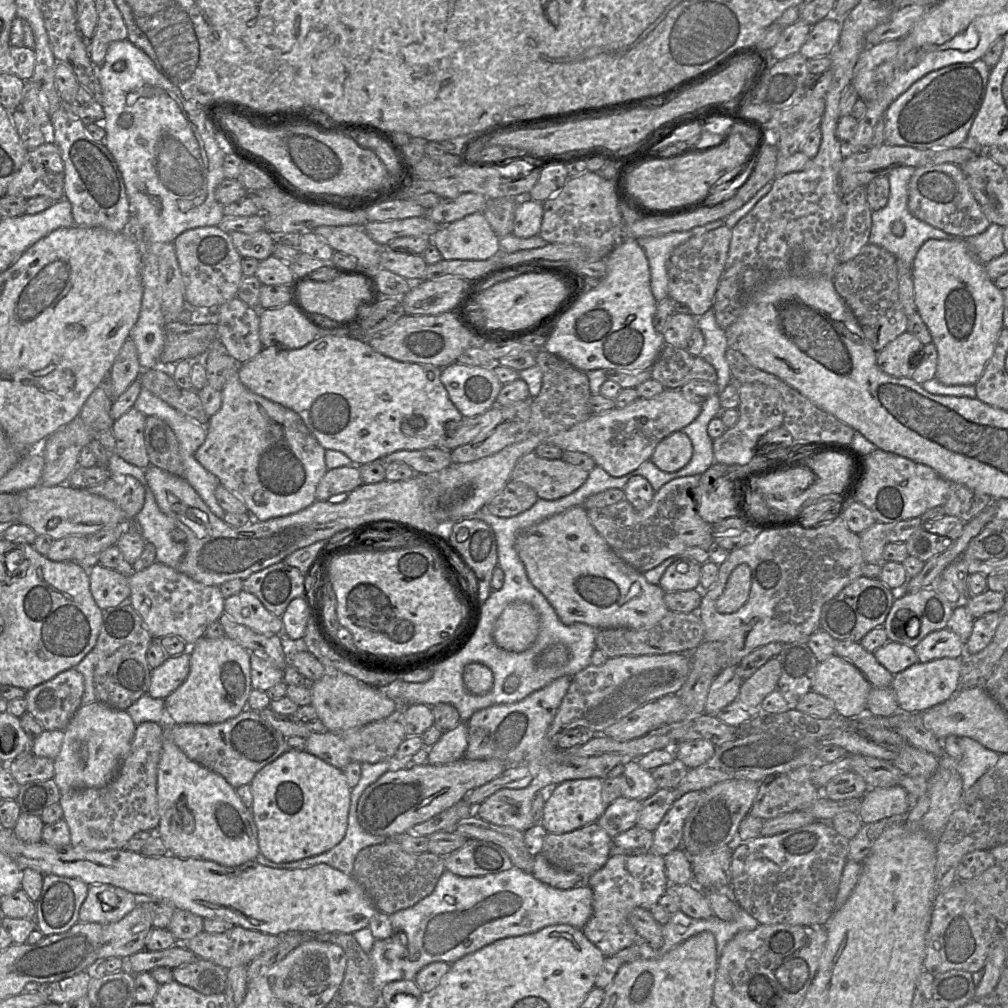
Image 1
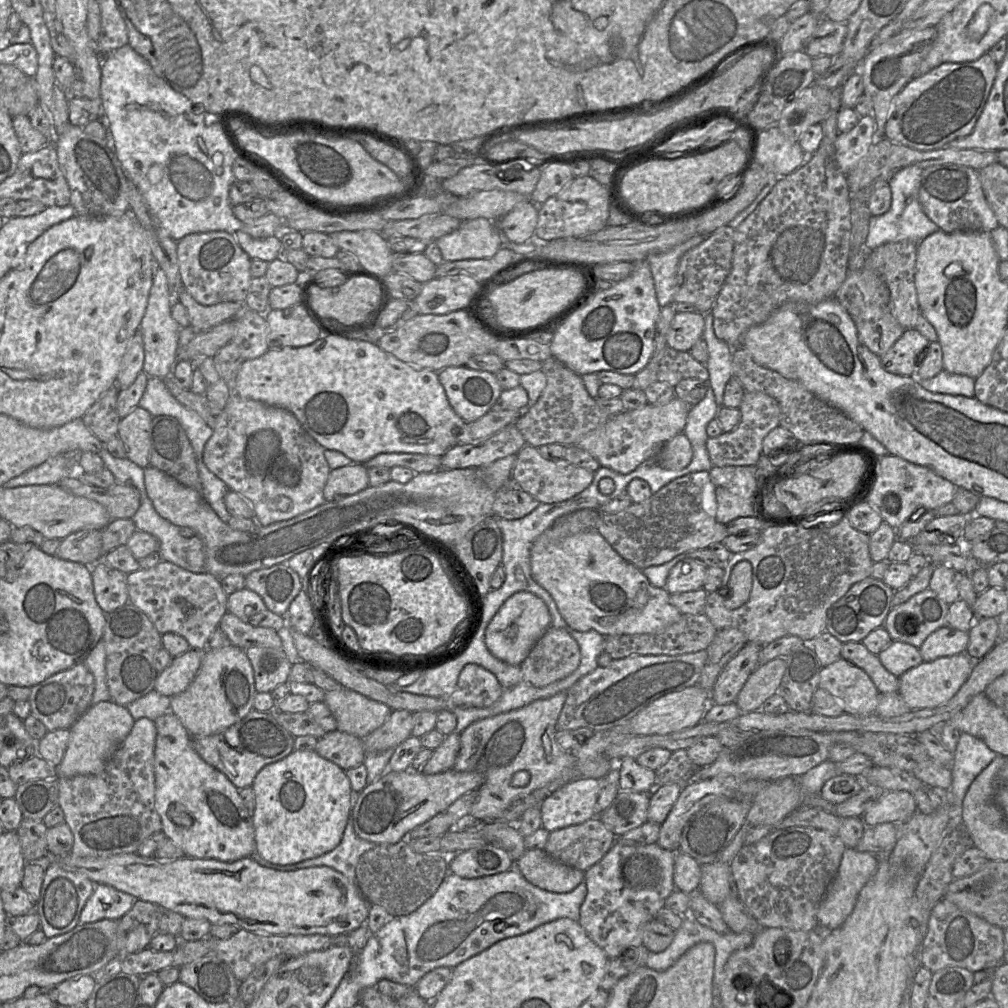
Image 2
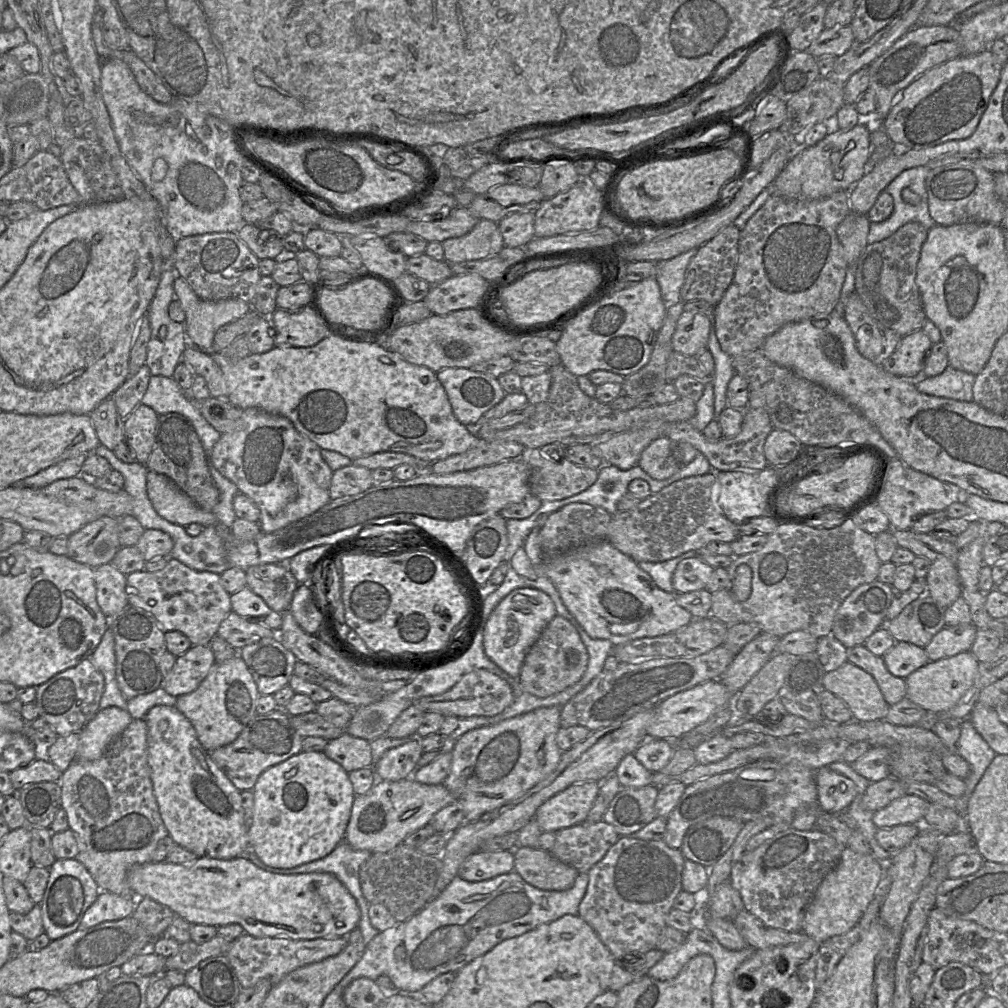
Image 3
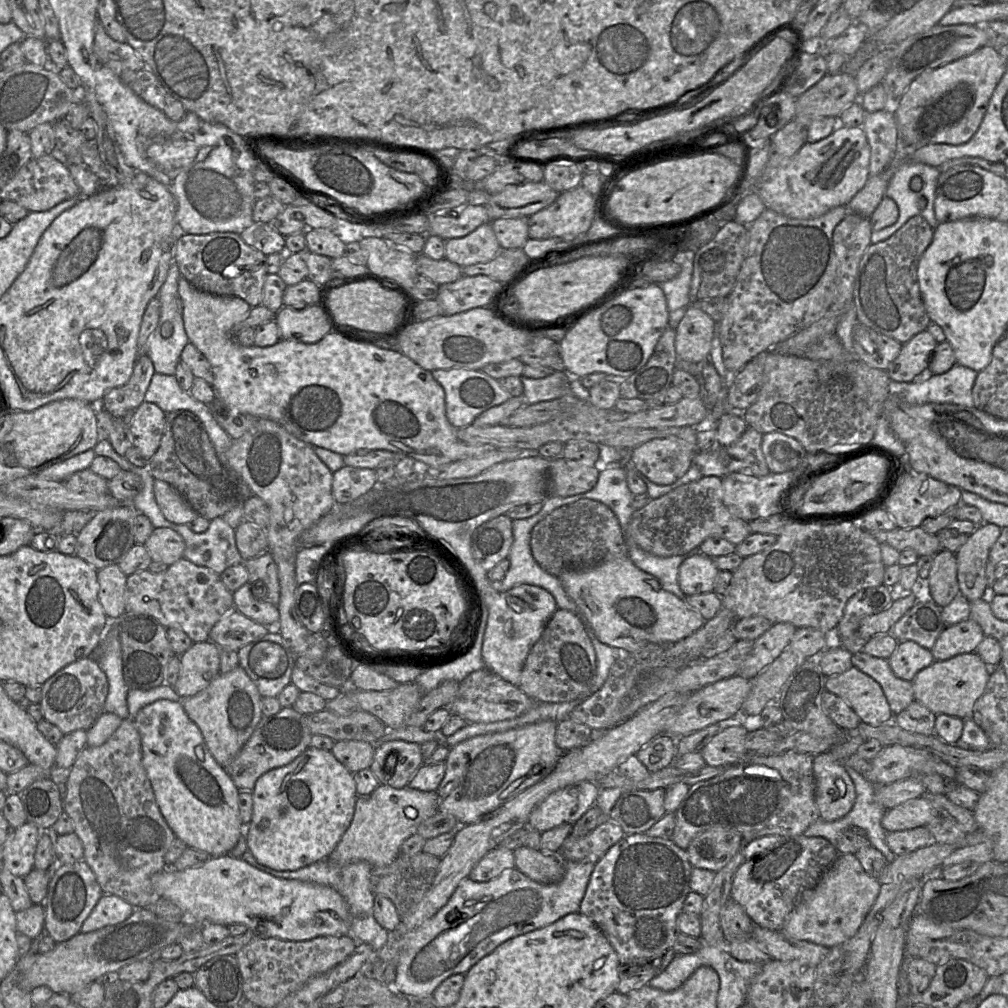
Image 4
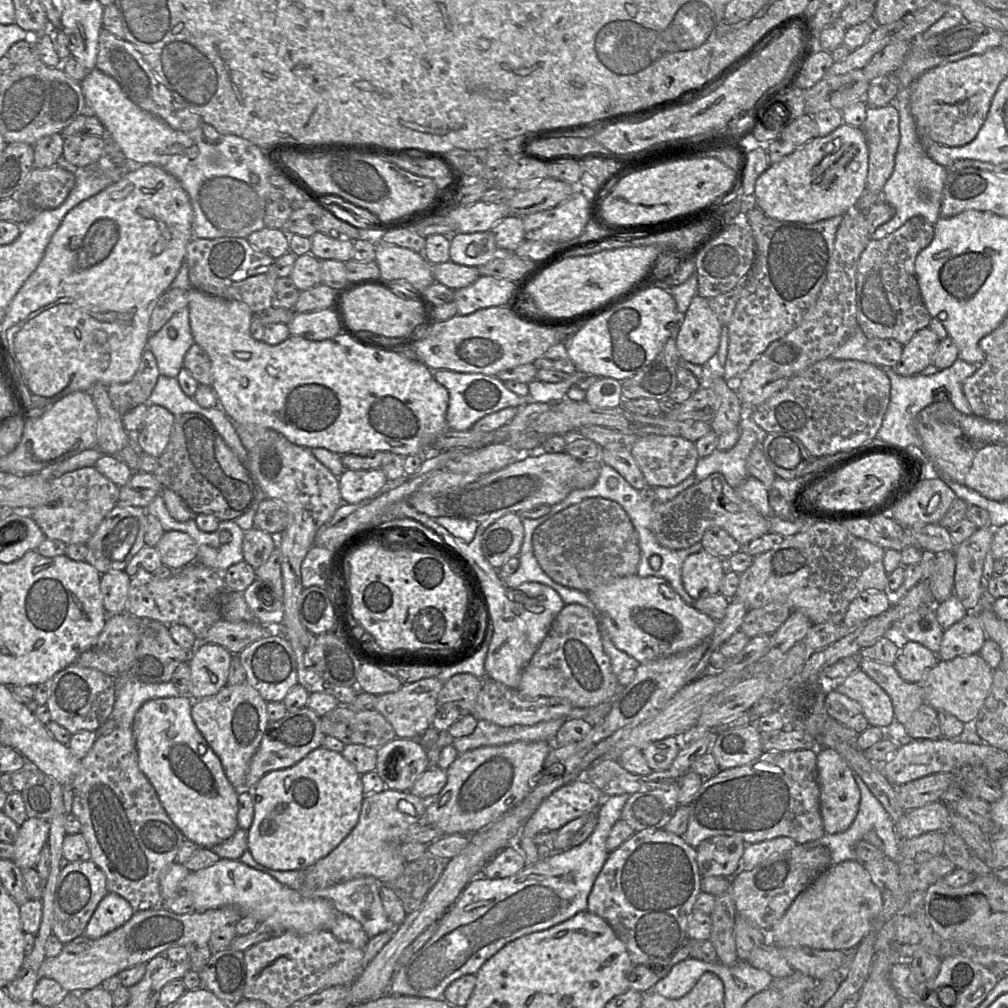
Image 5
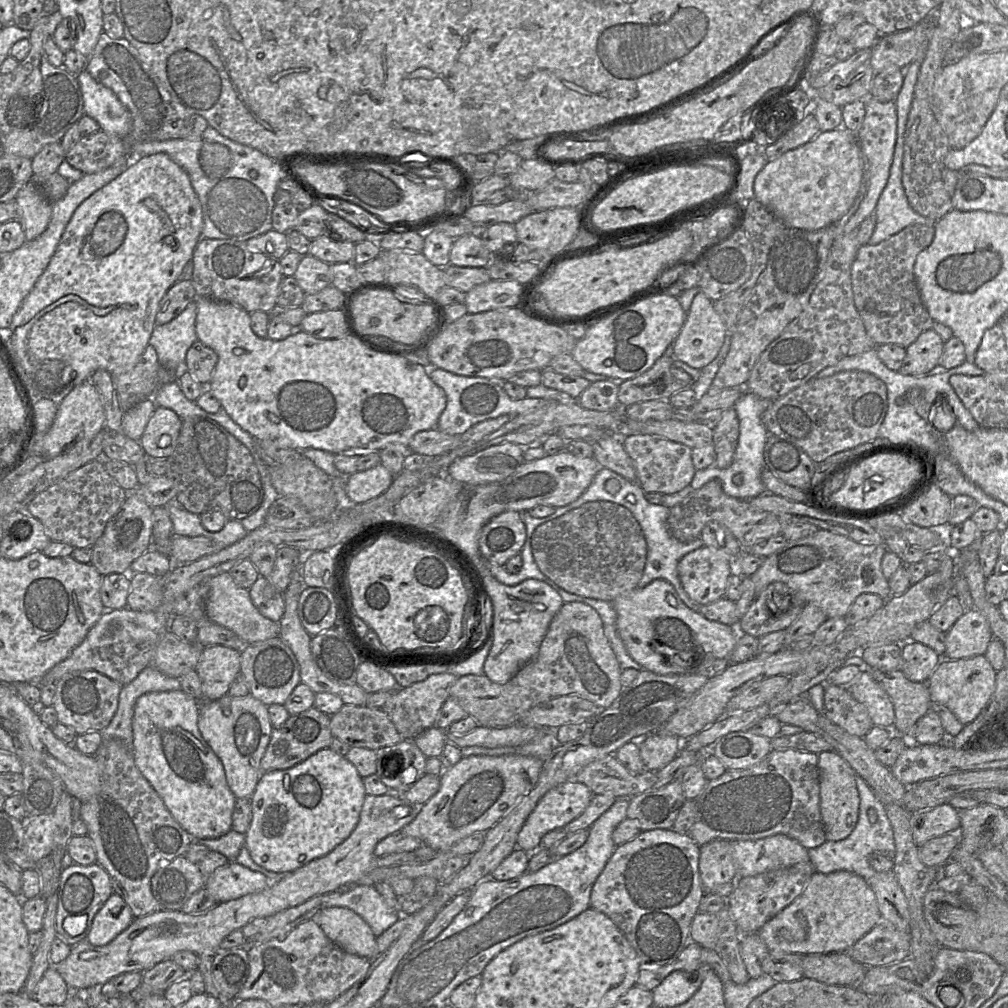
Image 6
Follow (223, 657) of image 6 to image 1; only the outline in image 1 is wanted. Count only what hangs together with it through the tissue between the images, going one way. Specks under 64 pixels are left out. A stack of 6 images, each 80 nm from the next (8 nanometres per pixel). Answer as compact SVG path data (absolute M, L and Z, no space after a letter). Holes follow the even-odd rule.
M188 651L168 657L162 665L151 670L151 682L147 694L152 698L167 698L186 680L189 671Z

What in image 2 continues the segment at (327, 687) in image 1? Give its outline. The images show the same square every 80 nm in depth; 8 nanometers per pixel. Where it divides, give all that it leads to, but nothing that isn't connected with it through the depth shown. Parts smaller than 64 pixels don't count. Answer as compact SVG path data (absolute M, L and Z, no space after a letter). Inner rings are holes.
M344 687L325 692L323 702L336 720L338 731L364 738L381 727L392 710Z

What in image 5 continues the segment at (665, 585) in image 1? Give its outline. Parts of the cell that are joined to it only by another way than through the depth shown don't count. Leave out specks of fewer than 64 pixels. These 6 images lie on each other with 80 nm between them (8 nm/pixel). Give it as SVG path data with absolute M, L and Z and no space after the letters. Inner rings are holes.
M704 549L689 555L681 568L681 579L688 595L697 600L719 594L728 571L725 560Z

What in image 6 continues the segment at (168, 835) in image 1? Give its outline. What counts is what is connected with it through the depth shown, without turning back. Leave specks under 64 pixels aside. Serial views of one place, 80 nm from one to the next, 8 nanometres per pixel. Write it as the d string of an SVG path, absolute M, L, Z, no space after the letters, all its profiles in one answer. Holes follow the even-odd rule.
M181 689L143 694L134 706L131 749L136 767L161 798L174 820L192 838L213 839L232 830L232 813L237 799L227 784L220 759L198 729L198 716L197 699Z

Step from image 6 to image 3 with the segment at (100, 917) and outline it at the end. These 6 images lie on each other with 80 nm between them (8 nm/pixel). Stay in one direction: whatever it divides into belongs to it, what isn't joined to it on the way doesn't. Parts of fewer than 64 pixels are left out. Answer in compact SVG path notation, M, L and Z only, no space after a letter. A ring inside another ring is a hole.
M101 891L95 902L85 912L79 928L87 929L107 921L117 921L130 916L136 900L111 892Z

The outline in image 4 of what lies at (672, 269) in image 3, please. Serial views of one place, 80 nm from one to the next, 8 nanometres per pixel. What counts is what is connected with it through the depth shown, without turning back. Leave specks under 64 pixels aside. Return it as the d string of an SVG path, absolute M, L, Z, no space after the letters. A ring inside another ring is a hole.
M689 250L673 256L671 260L681 265L681 271L672 280L659 284L664 292L669 312L683 307L687 308L691 304L689 292L695 254L695 251Z

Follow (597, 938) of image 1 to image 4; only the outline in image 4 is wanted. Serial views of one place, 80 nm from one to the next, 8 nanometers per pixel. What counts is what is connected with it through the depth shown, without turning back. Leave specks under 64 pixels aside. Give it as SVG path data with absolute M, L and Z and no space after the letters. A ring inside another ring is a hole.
M645 833L627 835L611 847L608 852L595 864L578 912L589 917L599 927L616 951L621 965L644 965L663 956L667 951L673 948L676 938L680 933L677 926L677 918L681 912L683 912L683 904L687 895L692 891L690 888L692 869L693 866L689 861L687 851L678 847L671 839L651 837Z

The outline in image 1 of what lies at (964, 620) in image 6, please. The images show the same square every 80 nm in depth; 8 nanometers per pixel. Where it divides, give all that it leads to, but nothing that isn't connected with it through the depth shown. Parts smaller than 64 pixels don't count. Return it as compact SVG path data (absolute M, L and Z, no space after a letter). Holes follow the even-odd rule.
M947 627L926 635L914 650L919 662L940 658L960 658L966 652L966 643Z

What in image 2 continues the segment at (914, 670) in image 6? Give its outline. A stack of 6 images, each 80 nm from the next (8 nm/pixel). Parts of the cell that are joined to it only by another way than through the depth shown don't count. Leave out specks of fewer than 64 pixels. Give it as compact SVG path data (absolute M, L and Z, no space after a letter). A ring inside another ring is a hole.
M893 641L878 657L883 666L897 677L923 662L919 648L901 641Z

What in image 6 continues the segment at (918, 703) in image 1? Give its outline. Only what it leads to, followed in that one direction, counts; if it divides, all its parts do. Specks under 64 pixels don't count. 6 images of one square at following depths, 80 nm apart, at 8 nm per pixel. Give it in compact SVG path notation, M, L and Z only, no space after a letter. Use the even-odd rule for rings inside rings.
M984 655L971 658L950 659L942 657L941 662L926 681L931 701L942 704L966 725L972 722L985 707L996 685L997 671Z

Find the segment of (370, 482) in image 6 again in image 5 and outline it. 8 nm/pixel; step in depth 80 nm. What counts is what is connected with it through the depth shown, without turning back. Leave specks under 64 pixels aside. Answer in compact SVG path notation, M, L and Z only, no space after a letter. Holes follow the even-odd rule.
M381 468L369 470L345 469L338 477L343 503L356 504L373 497L387 483Z

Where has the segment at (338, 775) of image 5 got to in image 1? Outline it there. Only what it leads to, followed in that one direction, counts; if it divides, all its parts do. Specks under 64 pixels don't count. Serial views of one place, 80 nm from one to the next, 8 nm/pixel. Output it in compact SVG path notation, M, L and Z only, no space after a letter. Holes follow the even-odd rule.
M287 751L260 769L250 783L252 816L257 827L260 853L275 863L290 863L318 856L345 837L351 804L351 789L342 770L307 751Z

